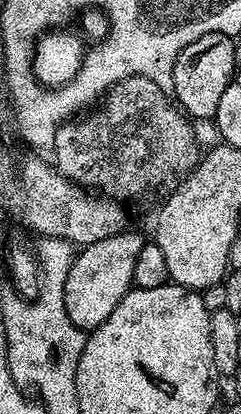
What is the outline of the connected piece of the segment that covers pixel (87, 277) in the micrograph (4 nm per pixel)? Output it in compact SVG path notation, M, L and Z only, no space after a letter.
M125 231L118 235L110 235L110 239L98 239L98 243L83 246L73 256L70 275L66 275L64 284L64 302L66 315L70 315L70 323L79 329L91 331L97 329L122 303L128 290L133 288L134 262L138 259L138 251L142 251L145 234Z

